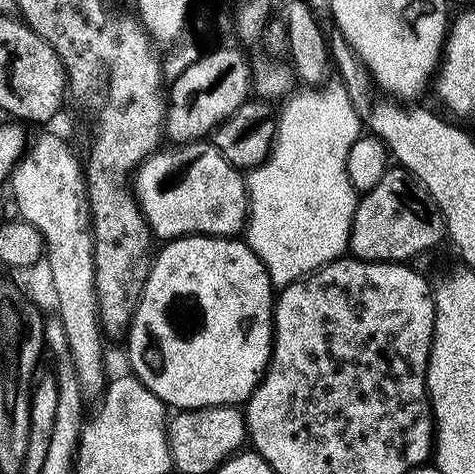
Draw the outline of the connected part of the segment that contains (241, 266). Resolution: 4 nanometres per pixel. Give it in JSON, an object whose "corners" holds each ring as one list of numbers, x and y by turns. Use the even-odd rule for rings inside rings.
{"corners":[[182,235,180,239,172,239,164,242,163,247,158,248,157,254,152,258,150,268,147,272,147,280,143,286,143,292,139,294,139,304,135,306,135,315,131,319,131,325,127,328,125,336,125,344,127,343,127,359,131,362,129,367,130,374,134,375,136,379,143,382,147,388,162,401,168,408,182,409,185,411,198,411,200,407,225,407,228,405,242,404,246,399,253,394,255,387,259,384,260,379,263,378,264,371,267,370,267,363,271,360,271,345,273,342,273,288,271,286,271,278,267,276,265,265,258,257,251,252,251,248,247,246,246,242,239,237,220,237,218,235]]}

